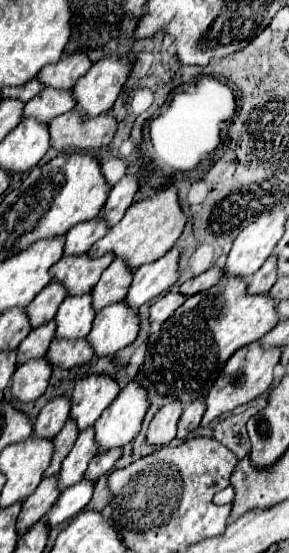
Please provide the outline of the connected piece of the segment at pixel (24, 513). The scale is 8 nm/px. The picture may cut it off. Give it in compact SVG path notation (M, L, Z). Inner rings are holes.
M55 476L43 478L41 484L37 486L37 490L23 502L21 514L17 518L17 534L21 536L33 524L37 524L49 512L49 508L55 504L57 498L59 498L59 492L57 492L57 486L55 486Z

